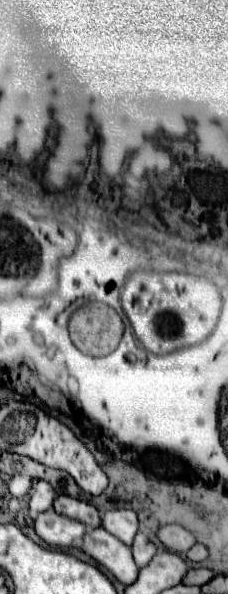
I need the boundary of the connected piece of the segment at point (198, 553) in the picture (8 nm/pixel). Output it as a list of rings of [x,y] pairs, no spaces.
[[[195,543],[195,545],[187,551],[187,559],[189,559],[189,561],[205,561],[207,555],[209,555],[209,551],[207,551],[207,547],[201,545],[201,543]]]

